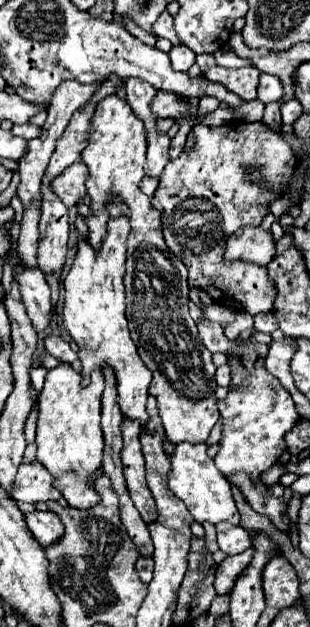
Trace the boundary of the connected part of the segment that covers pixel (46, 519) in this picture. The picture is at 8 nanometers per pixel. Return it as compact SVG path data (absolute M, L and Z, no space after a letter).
M34 511L26 515L26 525L34 539L42 545L48 547L54 541L58 541L64 533L64 525L60 523L58 515L52 511Z

